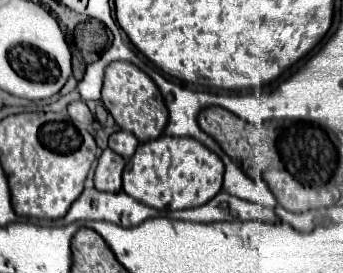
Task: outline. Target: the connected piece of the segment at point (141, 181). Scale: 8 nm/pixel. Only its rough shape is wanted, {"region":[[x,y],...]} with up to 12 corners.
{"region":[[191,138],[139,144],[123,192],[157,210],[203,206],[223,162]]}

